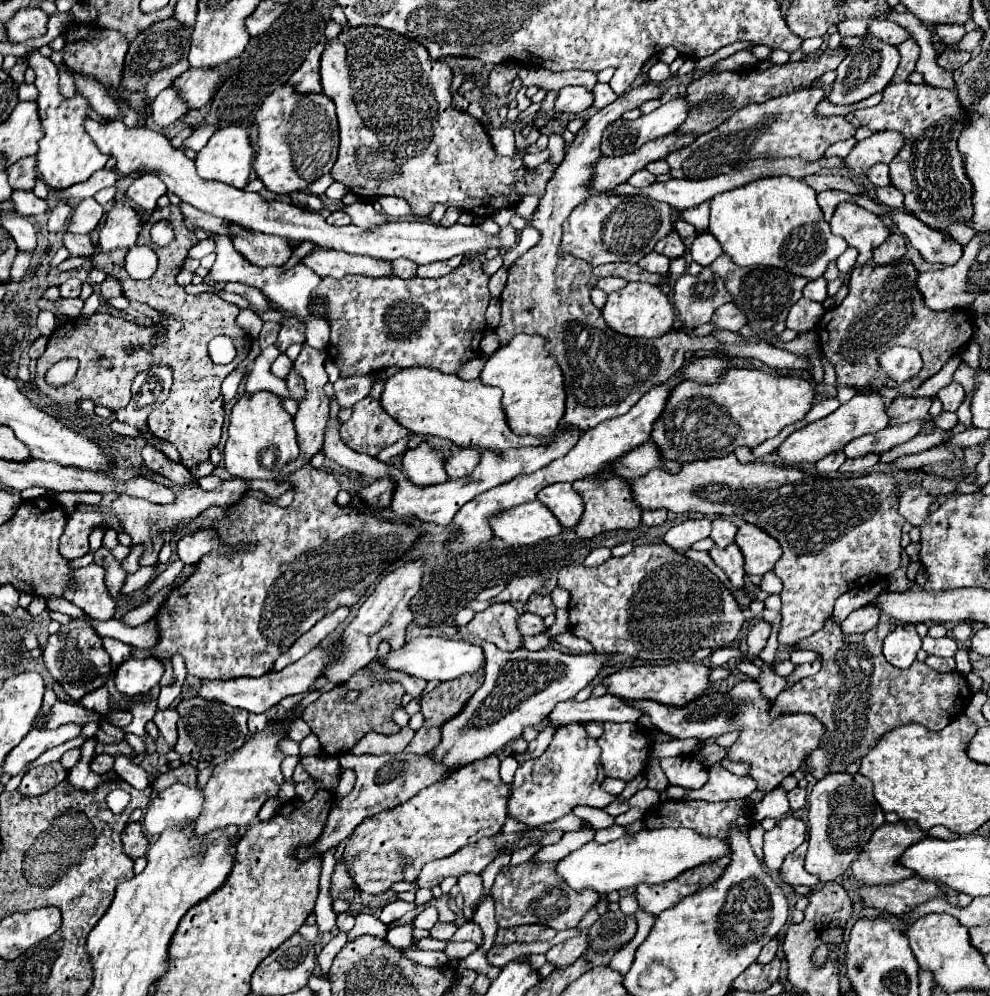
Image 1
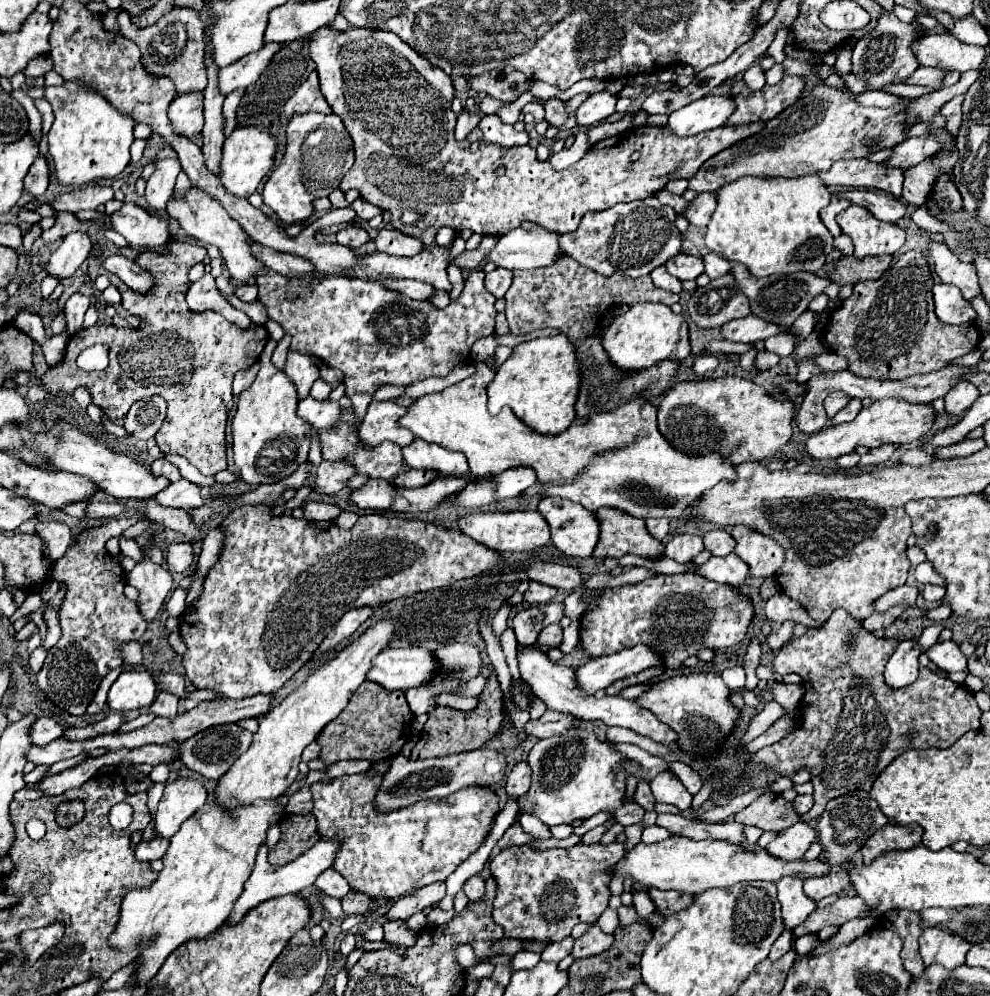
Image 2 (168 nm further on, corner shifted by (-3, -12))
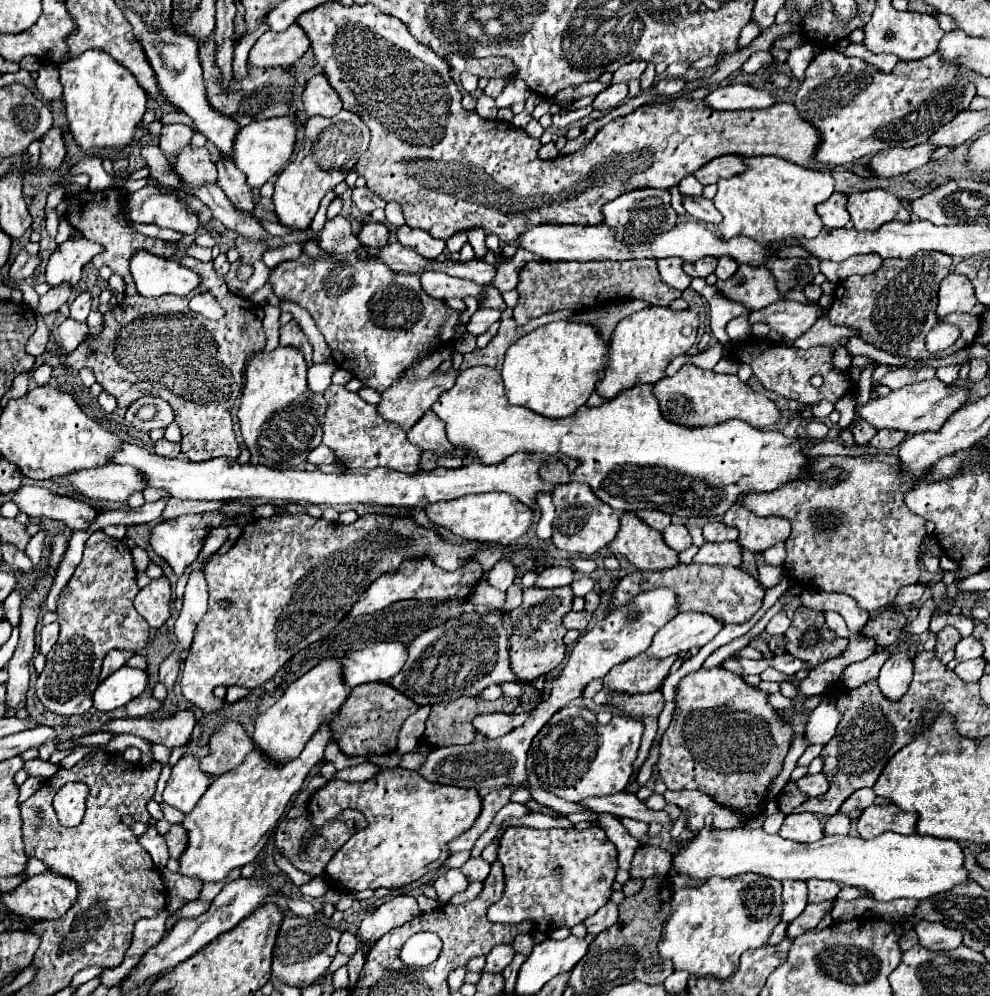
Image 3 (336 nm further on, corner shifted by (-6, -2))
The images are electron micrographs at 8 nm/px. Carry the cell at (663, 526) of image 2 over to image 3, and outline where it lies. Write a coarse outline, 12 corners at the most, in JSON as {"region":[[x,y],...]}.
{"region":[[655,509],[637,511],[649,527],[663,531],[671,515]]}

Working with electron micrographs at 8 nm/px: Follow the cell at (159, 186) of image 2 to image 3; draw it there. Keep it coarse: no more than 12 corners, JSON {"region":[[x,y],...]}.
{"region":[[183,123],[163,125],[159,147],[175,163],[177,147],[195,131]]}

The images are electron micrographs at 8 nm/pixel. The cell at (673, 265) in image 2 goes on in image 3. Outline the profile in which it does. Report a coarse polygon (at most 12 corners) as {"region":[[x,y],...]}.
{"region":[[707,257],[695,263],[685,263],[683,271],[689,277],[715,273],[717,259]]}

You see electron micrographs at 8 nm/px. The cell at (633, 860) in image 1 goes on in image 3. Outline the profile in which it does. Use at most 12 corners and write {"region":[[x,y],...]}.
{"region":[[705,827],[677,873],[829,879],[875,901],[969,881],[959,843],[917,833],[797,843]]}

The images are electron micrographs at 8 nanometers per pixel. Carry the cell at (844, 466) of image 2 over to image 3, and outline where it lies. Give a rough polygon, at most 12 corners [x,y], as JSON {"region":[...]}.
{"region":[[859,419],[851,433],[855,443],[865,445],[877,433],[873,425]]}

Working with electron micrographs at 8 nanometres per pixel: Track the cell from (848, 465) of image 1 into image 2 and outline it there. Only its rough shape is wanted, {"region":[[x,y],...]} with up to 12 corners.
{"region":[[894,445],[870,449],[858,463],[860,469],[882,465],[894,453]]}

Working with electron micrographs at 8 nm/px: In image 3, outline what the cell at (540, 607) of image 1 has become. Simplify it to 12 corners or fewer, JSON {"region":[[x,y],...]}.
{"region":[[571,587],[523,591],[509,613],[511,669],[533,681],[559,667]]}

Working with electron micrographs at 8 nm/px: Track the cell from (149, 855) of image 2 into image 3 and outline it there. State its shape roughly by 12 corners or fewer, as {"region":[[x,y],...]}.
{"region":[[173,825],[165,835],[169,855],[179,859],[187,847],[187,831]]}

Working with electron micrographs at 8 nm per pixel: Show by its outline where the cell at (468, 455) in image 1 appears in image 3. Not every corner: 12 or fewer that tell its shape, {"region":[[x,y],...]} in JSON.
{"region":[[433,411],[407,431],[407,439],[437,455],[455,449]]}

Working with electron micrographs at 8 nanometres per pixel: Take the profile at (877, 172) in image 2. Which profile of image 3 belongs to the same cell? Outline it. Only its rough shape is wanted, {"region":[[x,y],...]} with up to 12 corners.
{"region":[[937,145],[881,151],[867,165],[895,177],[927,165]]}

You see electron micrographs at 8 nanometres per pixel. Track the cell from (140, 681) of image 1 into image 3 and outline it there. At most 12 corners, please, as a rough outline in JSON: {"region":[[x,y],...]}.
{"region":[[121,667],[93,693],[97,711],[113,711],[139,697],[147,673]]}

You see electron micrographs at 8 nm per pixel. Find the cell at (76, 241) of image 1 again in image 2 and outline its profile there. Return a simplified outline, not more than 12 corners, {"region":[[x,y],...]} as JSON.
{"region":[[122,255],[102,259],[118,275],[130,289],[146,293],[152,277]]}

